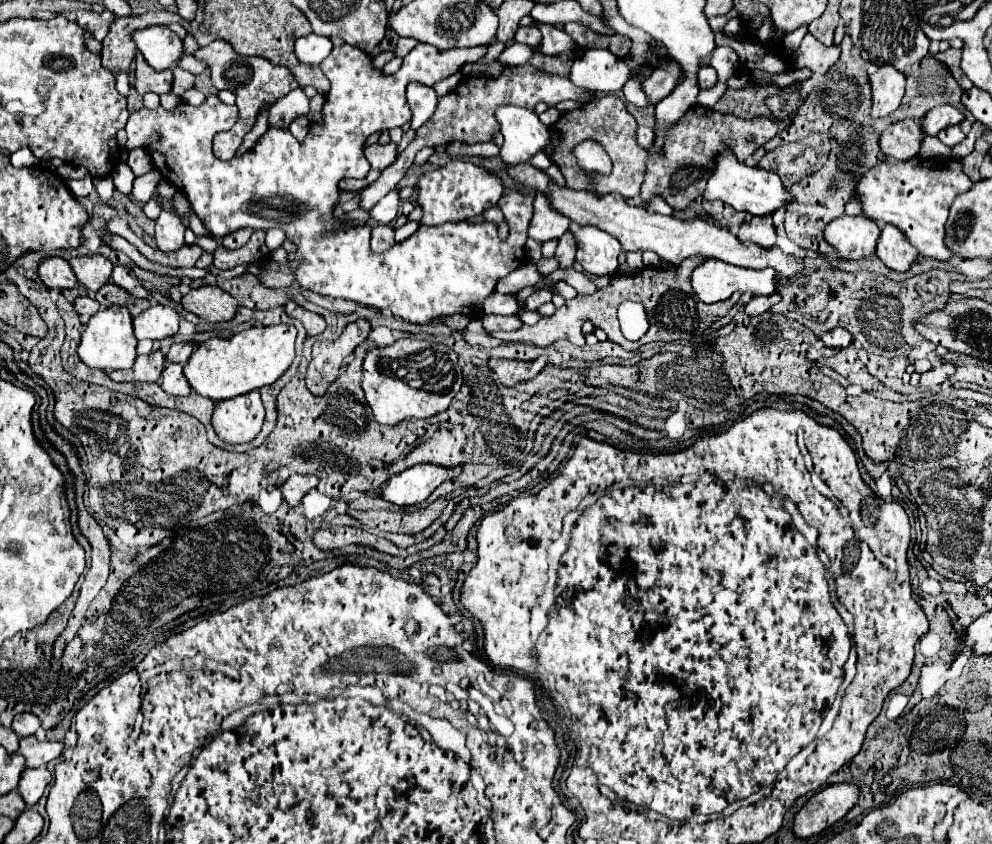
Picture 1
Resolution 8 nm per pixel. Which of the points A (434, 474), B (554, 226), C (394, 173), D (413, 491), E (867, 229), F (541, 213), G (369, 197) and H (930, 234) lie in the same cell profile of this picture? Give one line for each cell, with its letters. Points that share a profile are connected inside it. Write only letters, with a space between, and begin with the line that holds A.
A D
B F
C G
E
H

